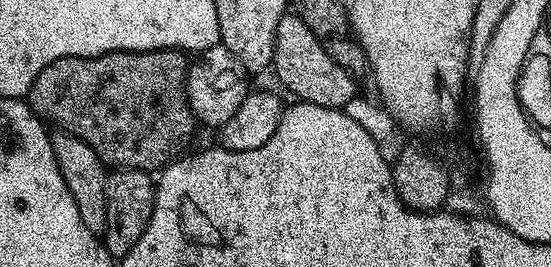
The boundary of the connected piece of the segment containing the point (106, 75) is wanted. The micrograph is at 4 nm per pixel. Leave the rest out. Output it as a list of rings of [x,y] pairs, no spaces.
[[[162,48],[156,52],[110,52],[104,56],[66,56],[49,62],[49,66],[37,74],[25,99],[36,116],[52,125],[55,123],[64,133],[84,140],[103,165],[115,170],[136,168],[154,173],[172,159],[171,151],[182,140],[189,139],[191,131],[197,128],[195,113],[187,101],[188,67],[188,57],[178,48]]]

